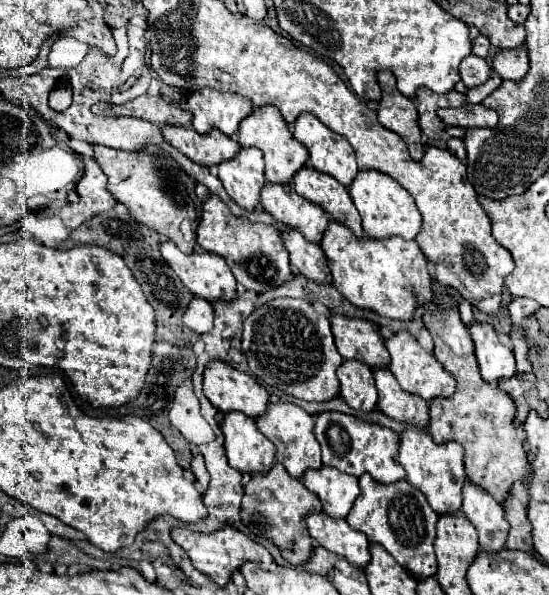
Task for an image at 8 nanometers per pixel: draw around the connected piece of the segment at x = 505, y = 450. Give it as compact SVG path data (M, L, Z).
M438 295L442 303L436 309L424 313L426 329L434 339L434 355L442 367L456 379L456 393L452 399L434 399L430 403L430 425L428 431L434 443L456 441L464 447L464 467L470 483L490 493L500 505L504 505L516 481L526 479L530 467L522 441L516 435L514 415L516 407L508 393L502 393L496 385L482 381L478 375L478 361L474 357L474 341L466 325L460 321L458 305L448 295Z

